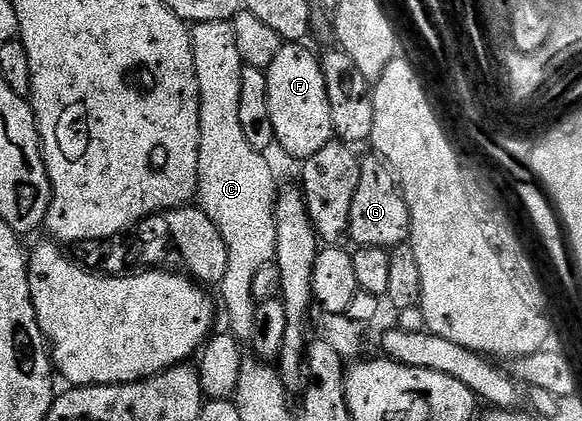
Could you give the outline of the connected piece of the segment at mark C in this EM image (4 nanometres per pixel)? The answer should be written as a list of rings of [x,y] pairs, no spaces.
[[[214,20],[204,24],[195,24],[191,28],[191,45],[199,83],[199,109],[201,110],[201,142],[199,143],[199,190],[198,207],[221,230],[225,238],[225,250],[229,250],[229,262],[225,266],[225,278],[217,286],[217,296],[221,308],[227,311],[227,320],[231,323],[230,335],[240,342],[250,341],[253,334],[254,312],[257,305],[255,279],[268,267],[274,265],[277,254],[277,218],[275,217],[275,197],[277,183],[275,172],[264,153],[253,150],[241,131],[241,74],[245,67],[241,54],[237,51],[237,37],[233,26],[225,20]]]

